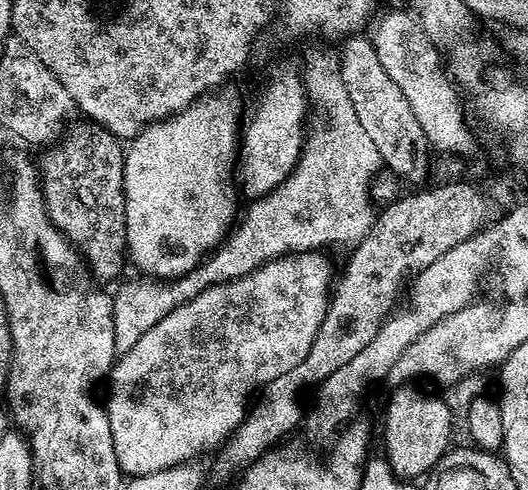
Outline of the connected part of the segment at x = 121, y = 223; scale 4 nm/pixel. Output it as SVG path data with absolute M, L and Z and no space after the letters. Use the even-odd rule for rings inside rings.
M70 123L64 137L62 137L56 145L46 147L44 151L42 151L45 153L42 154L41 160L39 156L41 193L45 199L45 209L51 218L51 222L69 239L69 243L81 253L88 271L91 273L91 276L94 276L92 279L94 281L113 280L120 274L121 267L123 267L124 264L127 264L127 249L125 247L125 148L123 147L122 141L118 139L118 137L111 135L106 128L100 128L99 125L95 123L81 123L85 124Z

